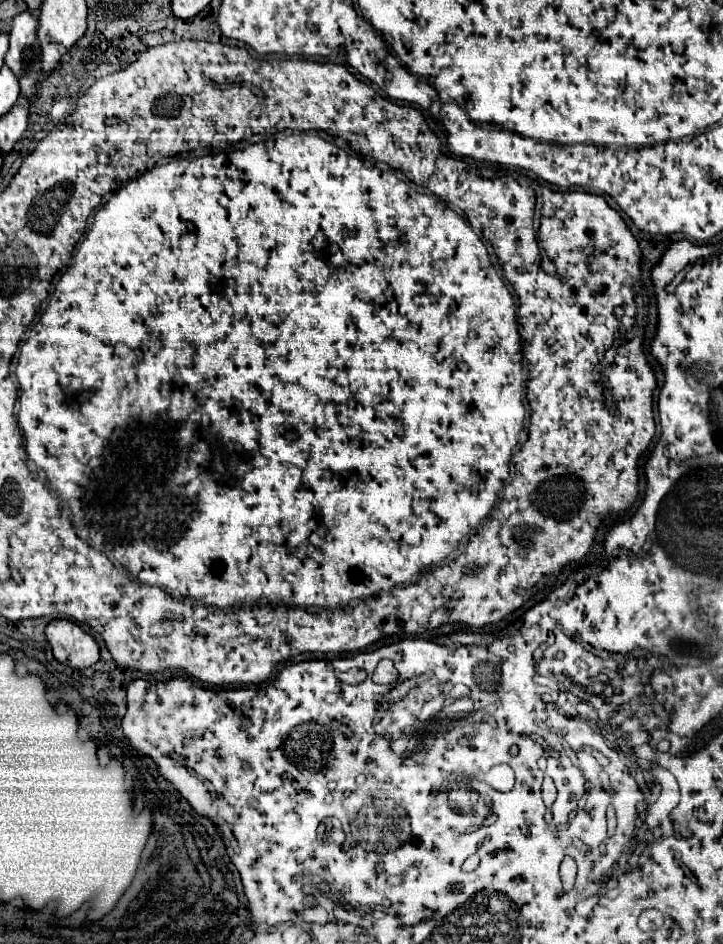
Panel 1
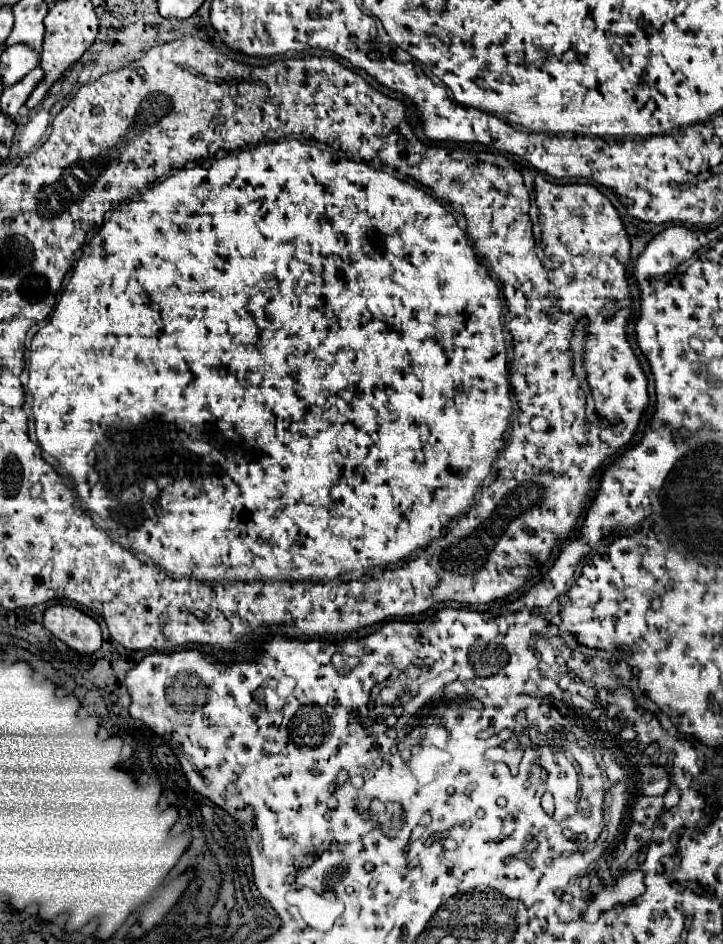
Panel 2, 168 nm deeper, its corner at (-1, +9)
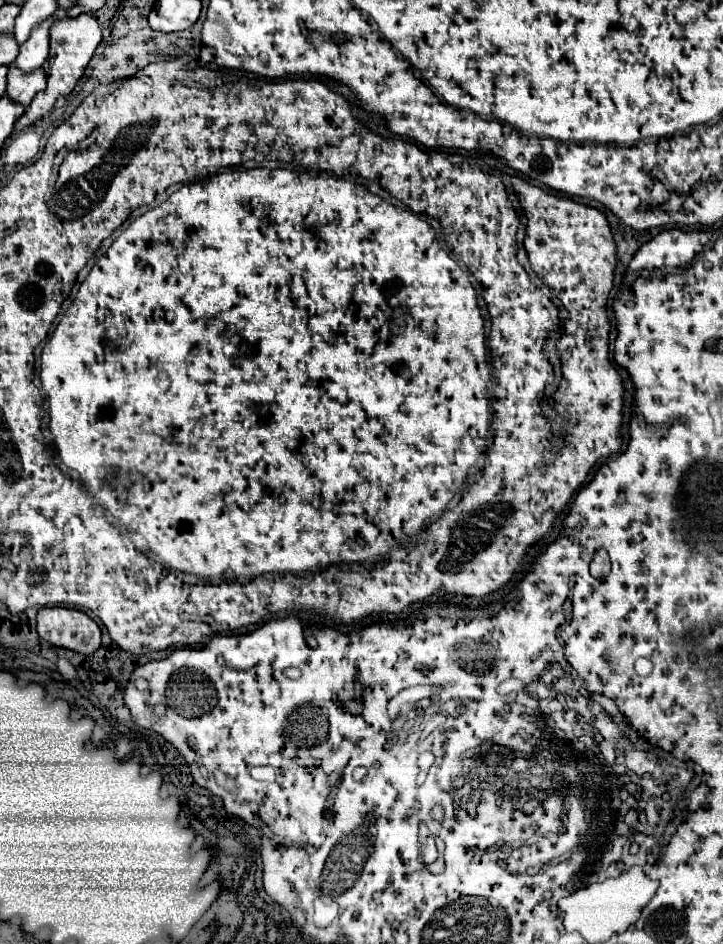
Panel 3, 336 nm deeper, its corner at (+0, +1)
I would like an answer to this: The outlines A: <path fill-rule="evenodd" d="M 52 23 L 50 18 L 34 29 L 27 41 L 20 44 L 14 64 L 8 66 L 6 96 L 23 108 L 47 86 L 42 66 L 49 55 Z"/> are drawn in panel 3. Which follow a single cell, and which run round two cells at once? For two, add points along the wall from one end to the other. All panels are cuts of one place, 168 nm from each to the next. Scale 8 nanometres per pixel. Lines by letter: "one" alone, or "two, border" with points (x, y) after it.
A: two, border (14, 64), (23, 72), (32, 72), (39, 67), (41, 68)

